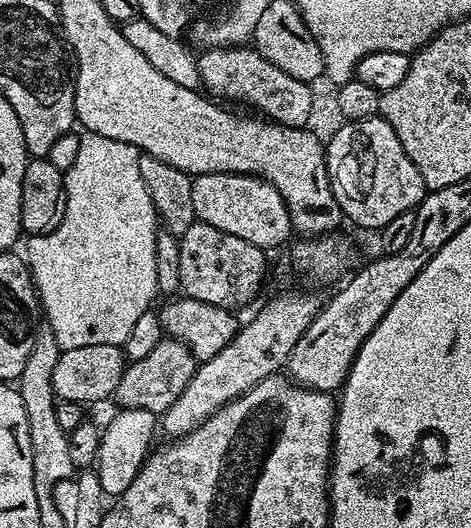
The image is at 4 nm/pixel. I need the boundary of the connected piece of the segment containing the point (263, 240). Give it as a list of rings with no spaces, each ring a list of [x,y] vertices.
[[[212,172],[197,175],[191,188],[197,221],[212,224],[212,228],[220,228],[220,232],[229,232],[231,236],[240,236],[240,240],[248,240],[248,244],[256,244],[267,252],[273,251],[273,246],[291,241],[288,208],[277,188],[265,178],[253,174]]]

